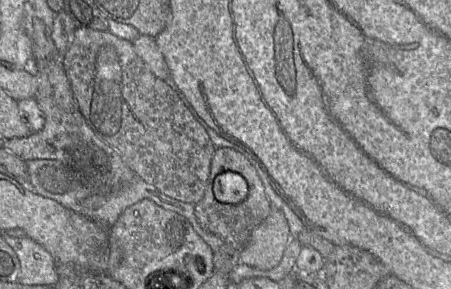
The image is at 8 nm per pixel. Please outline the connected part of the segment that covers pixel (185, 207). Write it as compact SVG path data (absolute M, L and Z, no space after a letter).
M45 159L28 160L26 162L26 167L32 191L45 198L54 200L63 207L79 213L106 228L110 228L128 207L143 199L149 199L160 207L185 217L191 223L196 233L214 253L217 252L224 243L218 236L202 229L194 213L195 204L171 198L158 190L155 186L146 183L139 176L134 176L127 185L123 185L121 188L108 195L99 195L91 192L90 189L78 180L76 174L70 168L59 161Z

